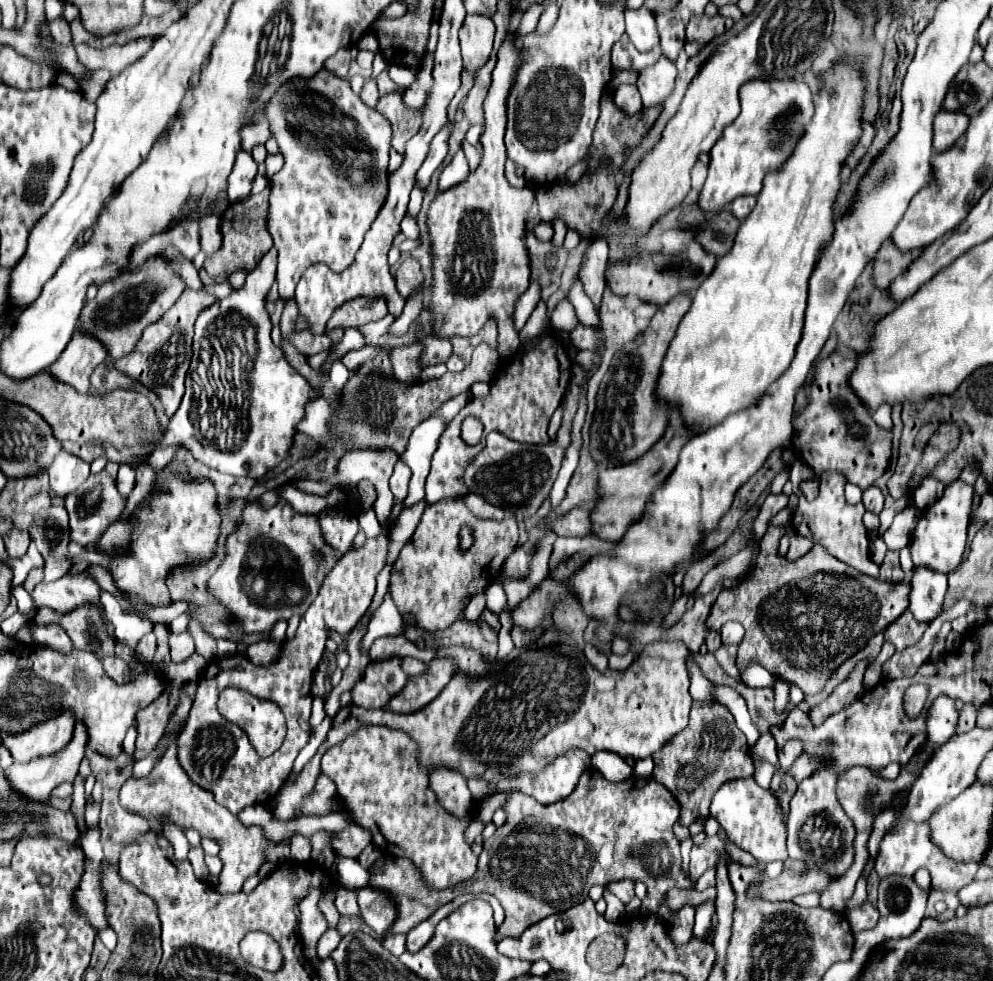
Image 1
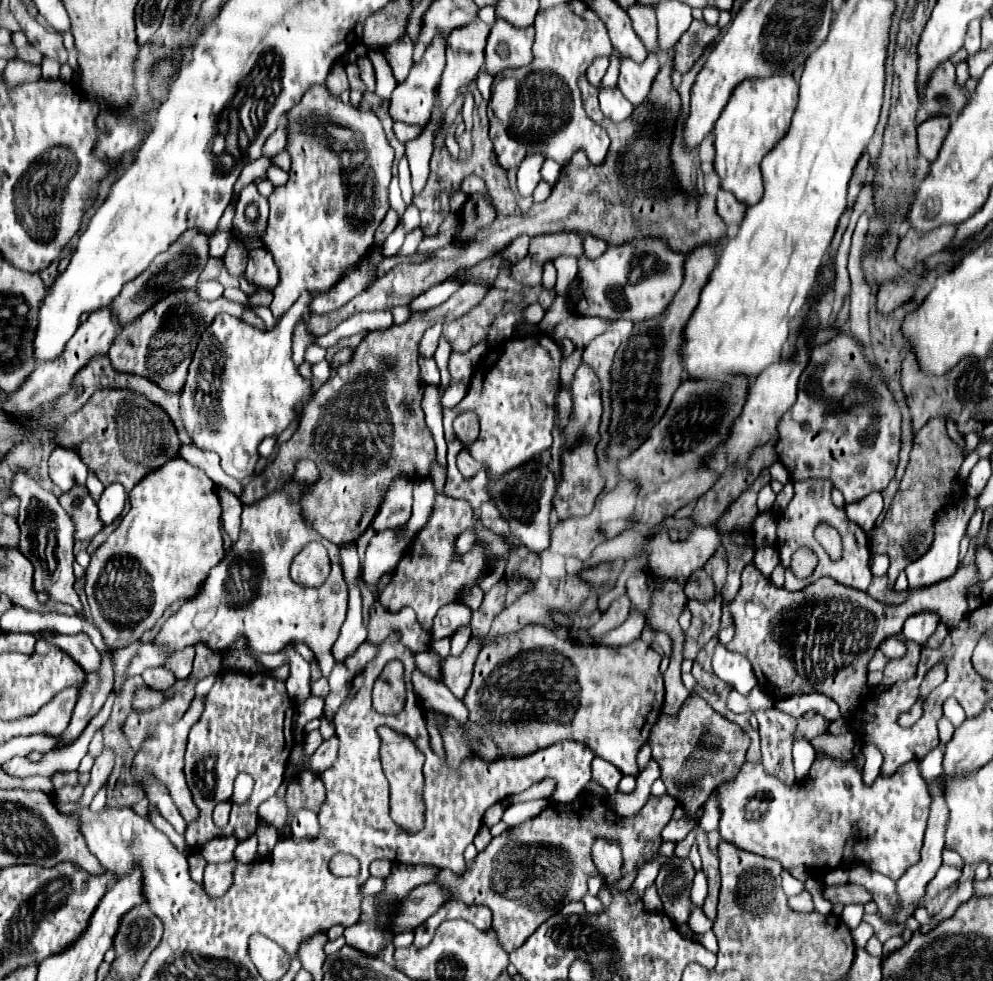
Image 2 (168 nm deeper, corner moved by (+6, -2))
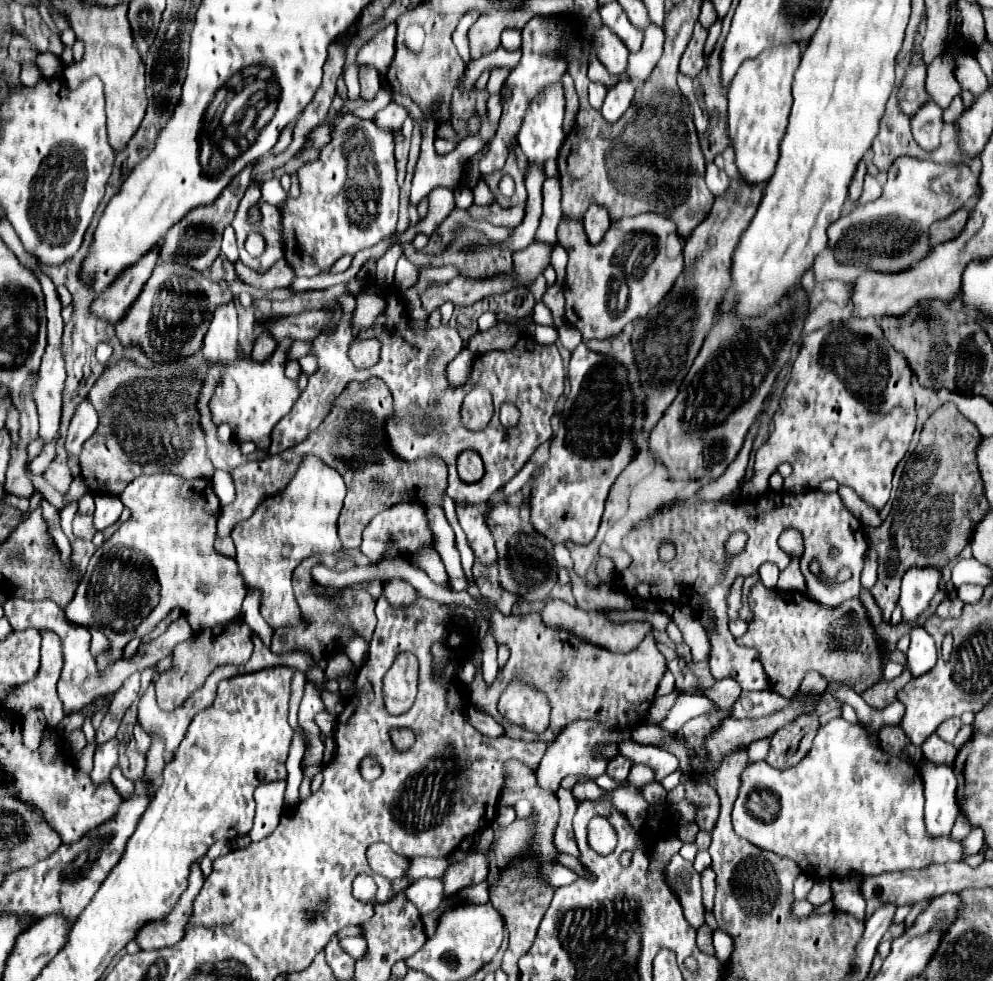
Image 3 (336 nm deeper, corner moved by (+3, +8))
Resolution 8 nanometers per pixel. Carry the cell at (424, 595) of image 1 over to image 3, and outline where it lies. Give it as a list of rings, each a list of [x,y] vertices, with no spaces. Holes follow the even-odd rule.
[[[390,580],[384,584],[384,594],[392,606],[408,606],[418,598],[418,592],[400,580]]]

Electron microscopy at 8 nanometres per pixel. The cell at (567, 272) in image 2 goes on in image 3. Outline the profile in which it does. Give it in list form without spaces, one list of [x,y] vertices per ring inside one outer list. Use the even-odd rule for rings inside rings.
[[[556,244],[554,250],[552,250],[552,256],[550,256],[550,266],[556,270],[556,282],[558,284],[564,284],[564,278],[566,278],[566,262],[568,262],[566,250],[560,244]]]

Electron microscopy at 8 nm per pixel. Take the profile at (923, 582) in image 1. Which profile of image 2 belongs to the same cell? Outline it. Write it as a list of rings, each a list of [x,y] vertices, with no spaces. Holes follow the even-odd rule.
[[[919,612],[913,614],[905,620],[903,626],[903,636],[917,642],[917,644],[925,644],[925,640],[935,632],[937,624],[939,624],[939,616],[935,616],[935,612]]]

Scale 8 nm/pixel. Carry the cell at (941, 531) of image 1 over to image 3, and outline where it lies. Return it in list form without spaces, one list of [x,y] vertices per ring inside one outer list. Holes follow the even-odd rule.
[[[912,568],[902,578],[902,594],[898,606],[902,608],[902,620],[914,622],[928,608],[932,596],[938,592],[940,572],[934,568]]]

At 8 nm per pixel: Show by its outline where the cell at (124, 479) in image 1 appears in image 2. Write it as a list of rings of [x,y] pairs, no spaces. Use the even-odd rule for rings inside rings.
[[[109,484],[101,498],[99,498],[99,518],[105,522],[105,524],[111,524],[121,512],[123,512],[123,506],[125,506],[125,490],[121,484]]]

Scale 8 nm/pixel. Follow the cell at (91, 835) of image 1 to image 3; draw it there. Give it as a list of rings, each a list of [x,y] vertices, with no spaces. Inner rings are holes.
[[[112,738],[100,746],[96,746],[94,752],[94,770],[90,772],[92,780],[96,784],[110,780],[110,770],[118,764],[118,740]]]

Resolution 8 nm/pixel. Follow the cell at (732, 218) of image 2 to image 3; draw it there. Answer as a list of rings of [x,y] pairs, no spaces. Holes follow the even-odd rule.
[[[706,164],[706,186],[714,196],[722,196],[728,186],[730,186],[730,178],[726,176],[726,172],[722,172],[720,168],[716,168],[714,164]]]

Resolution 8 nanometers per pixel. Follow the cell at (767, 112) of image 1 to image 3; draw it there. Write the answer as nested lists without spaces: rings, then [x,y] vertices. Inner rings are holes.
[[[770,48],[754,60],[746,60],[728,88],[728,134],[736,148],[736,166],[750,184],[768,180],[778,162],[778,146],[786,134],[792,108],[792,78],[800,64],[800,48]]]

